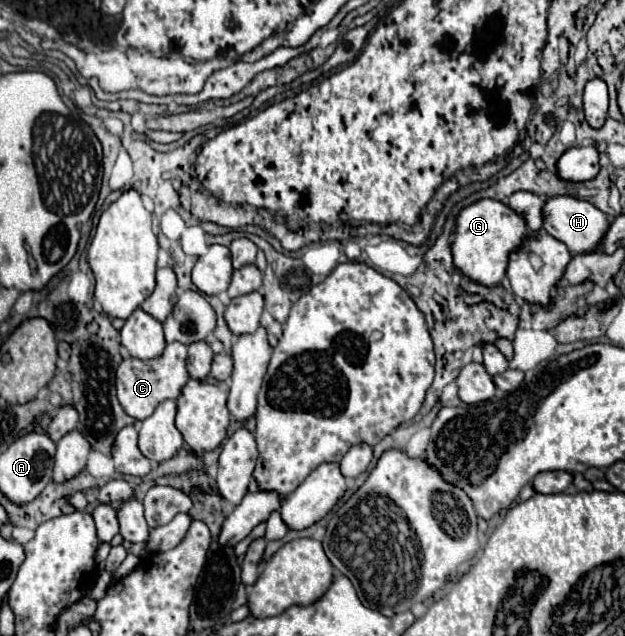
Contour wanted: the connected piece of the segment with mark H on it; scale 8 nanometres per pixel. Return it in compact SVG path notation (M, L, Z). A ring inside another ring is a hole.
M557 195L557 197L549 197L545 207L543 207L543 229L551 237L555 237L557 241L565 243L575 253L587 253L587 251L597 249L607 227L609 227L609 221L607 221L605 213L599 211L589 201L583 201L583 199Z

